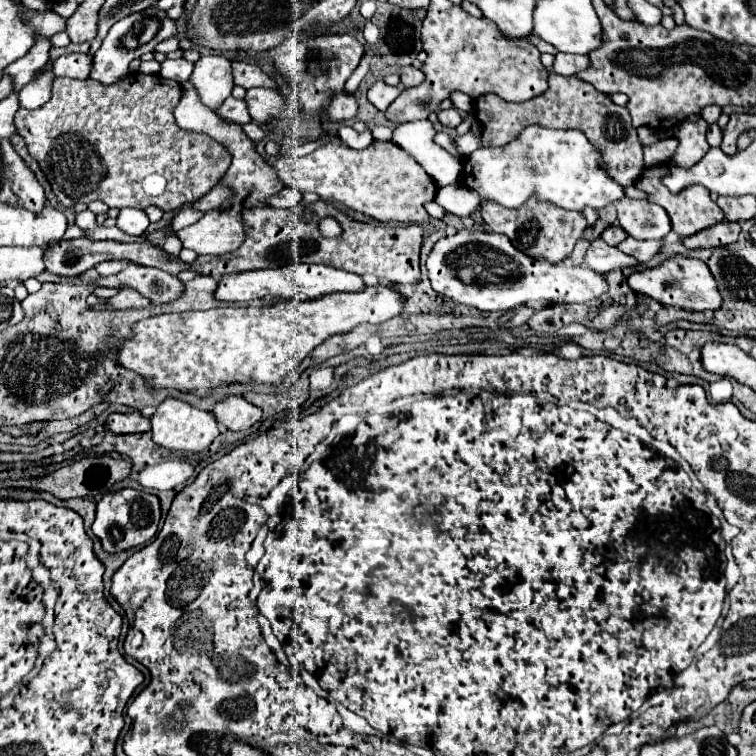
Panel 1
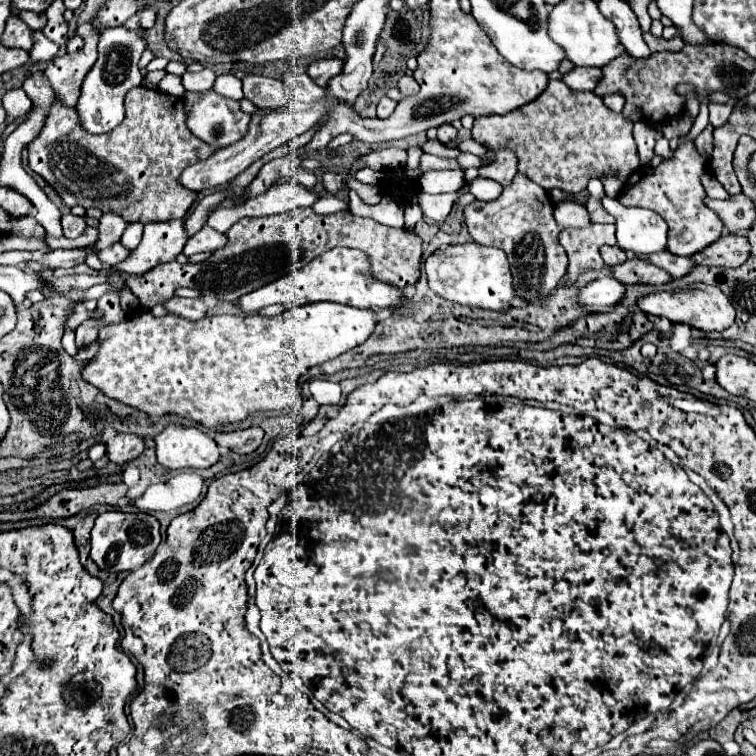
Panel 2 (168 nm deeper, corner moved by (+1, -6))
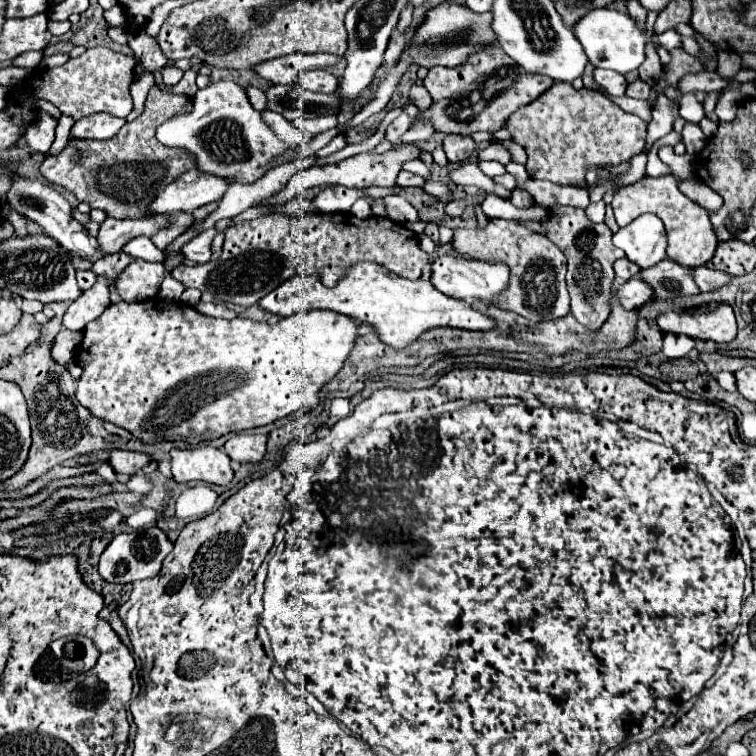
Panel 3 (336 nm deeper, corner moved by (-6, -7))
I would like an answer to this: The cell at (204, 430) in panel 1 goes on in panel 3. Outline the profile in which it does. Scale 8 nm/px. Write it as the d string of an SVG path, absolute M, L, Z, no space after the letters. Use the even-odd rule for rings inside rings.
M210 444L198 448L172 448L172 476L176 482L208 482L208 484L228 484L234 476L230 468L230 458Z

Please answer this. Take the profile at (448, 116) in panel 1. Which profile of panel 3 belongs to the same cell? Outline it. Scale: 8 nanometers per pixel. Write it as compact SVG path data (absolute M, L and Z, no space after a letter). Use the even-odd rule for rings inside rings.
M448 134L444 138L444 152L448 156L450 162L458 162L458 160L466 160L472 150L474 150L474 140L470 136L462 136L462 134Z

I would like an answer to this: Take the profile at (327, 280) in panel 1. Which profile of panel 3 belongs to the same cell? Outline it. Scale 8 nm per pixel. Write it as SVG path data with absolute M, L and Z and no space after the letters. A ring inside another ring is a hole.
M356 262L346 270L346 276L338 280L336 286L326 288L320 282L320 276L294 276L280 284L276 290L266 294L260 302L260 308L278 314L278 316L292 316L298 312L308 310L334 310L340 314L346 314L350 318L356 318L358 322L366 322L376 326L378 336L382 342L390 344L392 348L404 348L410 344L418 334L422 334L428 328L434 326L456 326L464 330L490 330L494 328L494 322L472 310L464 300L456 300L450 296L444 296L438 292L430 282L424 280L406 280L400 276L394 276L392 272L386 272L380 264L374 262Z

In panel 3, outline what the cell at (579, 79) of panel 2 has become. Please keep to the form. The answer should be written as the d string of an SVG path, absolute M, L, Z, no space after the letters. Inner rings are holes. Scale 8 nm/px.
M594 70L594 82L604 88L610 96L624 96L626 90L626 80L618 72L610 70Z

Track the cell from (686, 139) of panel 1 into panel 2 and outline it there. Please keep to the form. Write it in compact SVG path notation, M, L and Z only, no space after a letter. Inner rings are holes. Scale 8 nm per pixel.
M693 141L681 143L673 159L659 163L657 167L641 167L633 171L623 185L617 201L627 207L645 207L659 213L669 225L667 249L673 255L691 257L703 251L707 245L717 241L723 233L723 223L715 211L705 207L705 191L701 185L701 175L705 173L705 157L701 157Z

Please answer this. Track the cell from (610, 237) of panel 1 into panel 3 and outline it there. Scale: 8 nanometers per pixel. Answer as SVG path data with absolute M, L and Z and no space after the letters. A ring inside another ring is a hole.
M620 258L620 260L614 262L614 272L616 272L616 276L618 276L622 282L626 282L626 280L630 280L632 276L636 276L636 274L640 272L640 268L638 268L638 264L630 262L628 258Z

